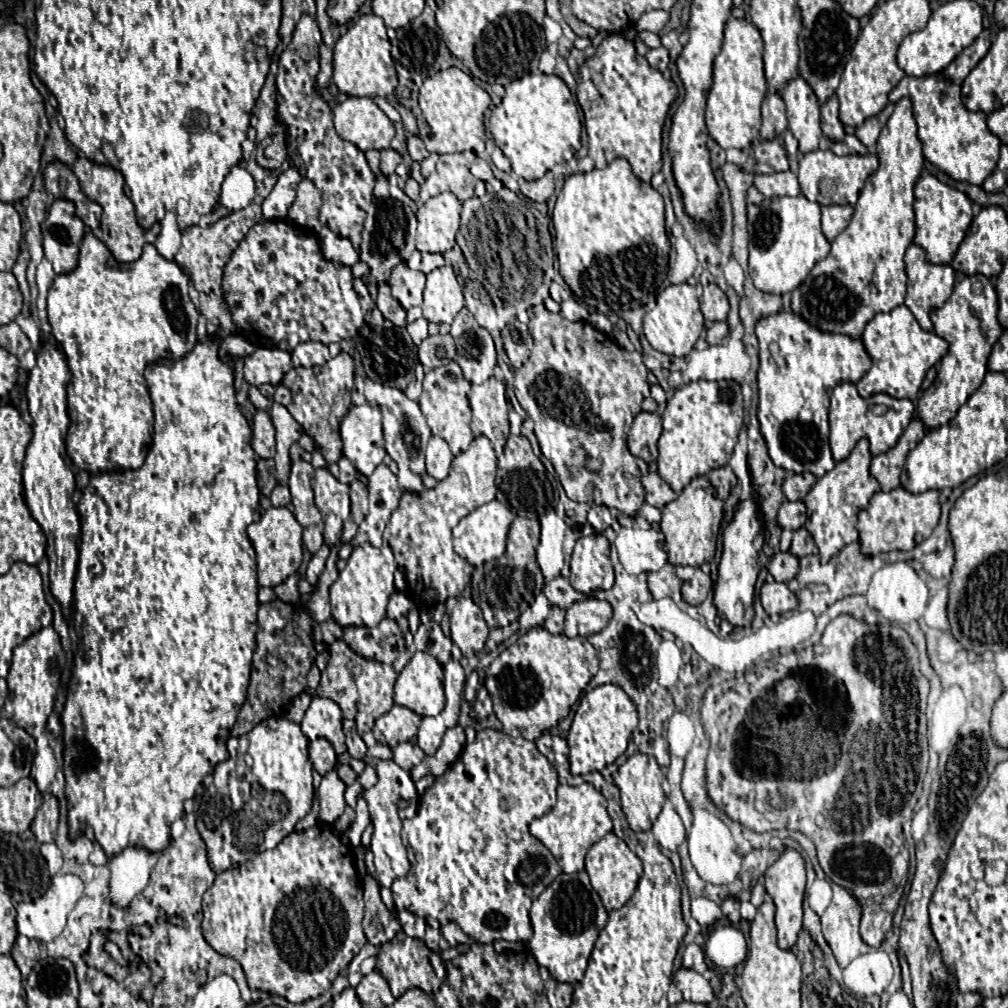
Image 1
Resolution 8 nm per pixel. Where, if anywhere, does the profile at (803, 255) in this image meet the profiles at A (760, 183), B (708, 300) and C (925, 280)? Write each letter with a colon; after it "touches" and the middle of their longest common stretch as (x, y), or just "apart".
A: touches (783, 195)
B: apart
C: apart

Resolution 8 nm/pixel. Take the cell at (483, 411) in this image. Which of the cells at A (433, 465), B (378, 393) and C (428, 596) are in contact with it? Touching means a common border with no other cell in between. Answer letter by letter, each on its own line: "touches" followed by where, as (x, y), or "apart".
A: apart
B: apart
C: touches (485, 436)

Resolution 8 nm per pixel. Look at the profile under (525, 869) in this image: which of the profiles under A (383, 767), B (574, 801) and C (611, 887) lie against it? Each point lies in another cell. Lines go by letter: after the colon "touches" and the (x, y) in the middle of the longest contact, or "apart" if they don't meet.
A: touches (406, 855)
B: touches (540, 840)
C: apart

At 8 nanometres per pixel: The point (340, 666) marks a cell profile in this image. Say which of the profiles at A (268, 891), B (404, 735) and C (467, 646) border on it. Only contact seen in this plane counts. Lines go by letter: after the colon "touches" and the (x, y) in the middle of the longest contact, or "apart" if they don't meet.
A: apart
B: touches (383, 714)
C: apart

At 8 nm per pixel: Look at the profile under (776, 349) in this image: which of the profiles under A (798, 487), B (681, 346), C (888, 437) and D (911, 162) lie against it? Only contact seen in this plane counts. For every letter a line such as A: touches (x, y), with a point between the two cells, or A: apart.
A: touches (803, 472)
B: apart
C: touches (828, 416)
D: touches (819, 327)

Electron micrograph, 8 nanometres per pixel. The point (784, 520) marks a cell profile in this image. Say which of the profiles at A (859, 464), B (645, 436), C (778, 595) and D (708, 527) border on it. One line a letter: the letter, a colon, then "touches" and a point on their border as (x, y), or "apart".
A: touches (806, 511)
B: apart
C: apart
D: apart

